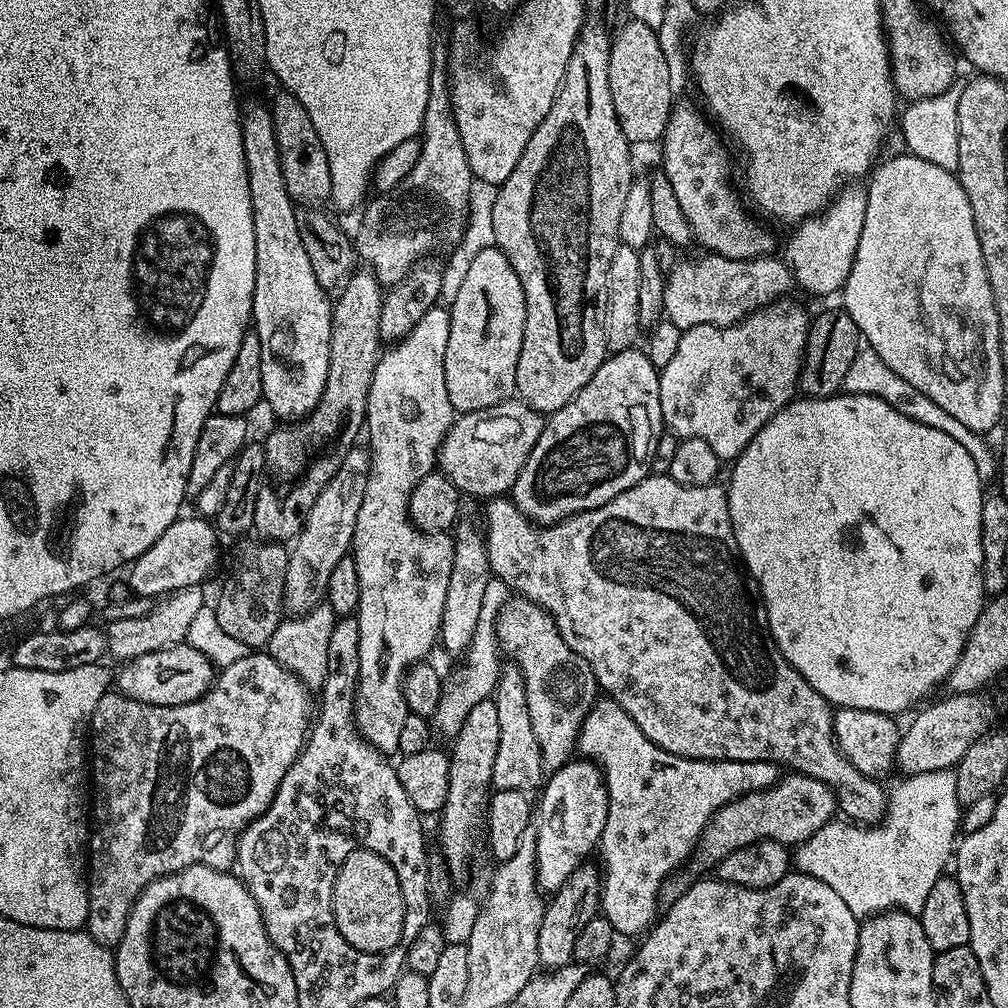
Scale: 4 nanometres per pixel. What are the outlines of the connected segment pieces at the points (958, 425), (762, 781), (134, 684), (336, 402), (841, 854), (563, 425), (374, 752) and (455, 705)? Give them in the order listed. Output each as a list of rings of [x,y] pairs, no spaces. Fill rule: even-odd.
[[[864,346],[857,352],[854,362],[850,362],[850,370],[846,370],[843,391],[849,396],[866,394],[880,398],[882,402],[894,406],[894,410],[898,410],[898,414],[906,414],[906,418],[914,418],[914,422],[922,422],[922,426],[942,430],[942,434],[950,434],[950,438],[954,438],[954,442],[958,442],[958,446],[966,446],[970,458],[974,458],[974,470],[978,470],[978,478],[982,482],[997,479],[998,456],[995,451],[992,453],[991,446],[984,441],[987,439],[981,433],[962,426],[962,422],[958,422],[958,418],[946,414],[946,410],[942,410],[942,406],[938,406],[938,402],[934,402],[934,398],[926,398],[926,394],[922,394],[922,390],[914,390],[914,386],[910,386],[910,382],[906,382],[906,378],[898,378],[898,374],[894,374],[894,370],[890,370],[890,366],[886,366],[886,362],[882,362],[882,358],[878,358],[874,349]]]
[[[611,698],[597,699],[592,709],[586,714],[586,718],[580,727],[580,739],[578,741],[578,752],[581,757],[587,758],[600,765],[601,772],[604,773],[604,785],[608,787],[608,813],[606,814],[606,826],[602,830],[602,838],[598,845],[598,856],[604,859],[602,863],[602,887],[600,889],[600,912],[610,922],[610,926],[621,937],[636,936],[640,938],[657,923],[658,909],[660,908],[660,888],[665,880],[677,871],[679,864],[687,865],[690,857],[696,850],[696,843],[700,841],[700,836],[706,830],[706,826],[712,820],[713,814],[720,808],[726,807],[732,800],[737,800],[739,796],[744,796],[748,792],[761,792],[764,788],[769,788],[778,779],[777,765],[766,762],[765,760],[691,760],[678,754],[670,754],[662,750],[642,730],[638,730],[638,722],[618,706],[618,702]]]
[[[187,642],[173,644],[171,648],[154,650],[150,654],[142,654],[131,662],[119,665],[114,676],[115,691],[154,706],[182,706],[186,702],[194,702],[204,695],[214,683],[214,665],[207,656],[191,648]]]
[[[370,270],[353,271],[346,283],[339,289],[332,306],[332,319],[338,329],[338,368],[340,376],[329,370],[326,374],[326,386],[322,390],[320,405],[305,416],[303,420],[294,420],[281,423],[269,434],[268,440],[263,441],[266,454],[264,467],[264,485],[258,490],[258,502],[254,506],[254,522],[252,523],[255,535],[269,542],[292,542],[304,528],[304,520],[310,514],[310,506],[318,502],[318,494],[334,478],[338,466],[342,466],[342,458],[357,443],[356,435],[363,433],[366,428],[368,415],[368,391],[372,375],[382,355],[382,341],[378,330],[378,320],[382,318],[382,302],[385,289],[380,279]]]
[[[955,771],[927,772],[901,779],[901,781],[901,784],[896,788],[896,793],[893,791],[888,797],[888,810],[883,819],[888,823],[888,836],[846,836],[840,832],[828,832],[826,826],[822,826],[822,830],[818,830],[818,834],[814,834],[810,839],[804,841],[794,852],[795,871],[804,872],[810,878],[818,878],[818,882],[826,882],[826,886],[830,886],[830,890],[836,891],[838,898],[842,898],[842,902],[846,902],[846,906],[850,906],[850,910],[858,918],[867,918],[876,915],[878,912],[886,912],[892,909],[903,910],[912,916],[919,917],[922,906],[926,906],[926,897],[929,896],[930,890],[934,887],[934,882],[938,882],[938,878],[945,875],[947,868],[944,867],[947,864],[949,867],[954,856],[954,849],[958,843],[956,831],[959,833],[962,828],[962,806],[958,802],[958,782]]]
[[[639,347],[627,348],[621,352],[611,353],[602,362],[602,366],[598,366],[598,370],[594,370],[594,378],[590,378],[590,382],[586,382],[586,386],[582,386],[582,390],[578,390],[575,398],[570,402],[566,402],[566,406],[562,406],[562,410],[553,412],[547,417],[538,442],[530,450],[530,454],[526,458],[526,466],[522,466],[522,470],[518,474],[518,482],[514,482],[510,499],[516,503],[521,514],[528,517],[533,524],[541,526],[557,524],[560,520],[569,520],[574,514],[589,512],[606,502],[610,502],[610,498],[630,490],[635,484],[642,482],[645,476],[649,475],[652,452],[656,449],[656,444],[662,435],[661,414],[660,374],[654,366],[650,366],[650,358],[646,358],[646,354]]]
[[[322,700],[322,710],[324,710],[324,713],[321,714],[320,720],[322,723],[324,723],[324,725],[316,723],[311,725],[310,735],[304,747],[300,750],[299,758],[293,762],[288,773],[282,778],[282,782],[278,786],[278,790],[274,794],[274,798],[270,802],[270,806],[267,810],[265,810],[265,812],[263,812],[262,815],[257,816],[255,820],[252,820],[250,823],[246,824],[244,826],[243,832],[240,833],[240,838],[236,845],[236,864],[238,865],[238,875],[240,879],[248,885],[250,894],[258,902],[260,913],[264,918],[264,925],[268,931],[268,936],[274,942],[277,950],[281,952],[282,946],[286,948],[286,944],[288,944],[288,932],[290,932],[290,938],[292,938],[292,932],[294,932],[294,918],[292,918],[292,910],[290,910],[290,906],[288,906],[288,900],[286,900],[286,912],[284,912],[284,908],[282,908],[282,890],[284,890],[284,888],[288,888],[288,886],[286,886],[288,882],[286,882],[286,880],[282,880],[284,876],[288,876],[288,874],[284,874],[284,870],[288,870],[286,866],[288,866],[288,864],[292,864],[292,858],[296,858],[296,856],[298,856],[298,854],[294,854],[294,852],[298,850],[298,842],[302,840],[302,836],[316,836],[322,831],[322,824],[320,824],[321,804],[321,806],[324,807],[326,811],[328,811],[328,816],[330,818],[329,821],[346,826],[349,830],[355,830],[356,836],[362,837],[366,846],[376,849],[378,851],[378,856],[382,856],[386,858],[388,862],[390,862],[392,869],[394,869],[395,873],[399,876],[401,890],[405,895],[405,899],[407,900],[404,928],[408,931],[408,937],[410,937],[412,940],[414,938],[418,938],[418,930],[422,930],[424,925],[428,924],[432,918],[432,916],[430,916],[430,906],[432,906],[432,899],[429,894],[429,849],[428,846],[426,846],[426,840],[424,838],[424,824],[422,821],[420,821],[423,820],[422,813],[420,813],[418,809],[412,805],[410,798],[406,798],[406,790],[402,790],[402,782],[398,782],[398,774],[396,773],[393,761],[389,759],[385,753],[379,752],[379,750],[374,747],[370,741],[365,740],[364,737],[360,735],[360,731],[358,731],[356,728],[356,700]],[[278,916],[284,916],[286,920],[278,922]]]
[[[493,577],[486,584],[485,593],[482,594],[481,612],[478,614],[477,629],[471,639],[471,644],[466,651],[460,668],[456,669],[449,677],[445,677],[442,697],[439,698],[438,708],[432,717],[433,729],[440,735],[446,736],[448,740],[453,739],[458,730],[462,728],[466,715],[470,710],[484,700],[489,699],[496,689],[500,679],[502,667],[502,653],[497,642],[497,615],[502,606],[511,597],[511,589],[499,577]]]

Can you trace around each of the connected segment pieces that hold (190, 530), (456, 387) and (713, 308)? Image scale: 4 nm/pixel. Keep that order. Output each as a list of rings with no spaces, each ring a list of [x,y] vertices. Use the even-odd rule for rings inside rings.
[[[181,515],[179,520],[166,526],[166,530],[162,530],[162,538],[158,538],[158,542],[150,546],[150,550],[132,561],[127,569],[126,583],[135,595],[164,598],[183,588],[194,588],[205,583],[203,580],[211,574],[212,567],[220,556],[221,537],[207,519],[191,515]]]
[[[489,246],[472,256],[460,285],[456,288],[456,297],[450,303],[450,338],[446,342],[444,373],[446,374],[446,394],[450,394],[450,406],[453,413],[463,414],[486,410],[490,406],[511,400],[517,395],[516,371],[518,354],[522,354],[522,334],[526,326],[526,294],[510,258],[501,248]]]
[[[700,254],[697,260],[681,259],[666,273],[663,315],[682,330],[713,324],[729,328],[741,320],[775,305],[794,288],[792,272],[775,255],[753,260],[728,260],[715,254]]]

